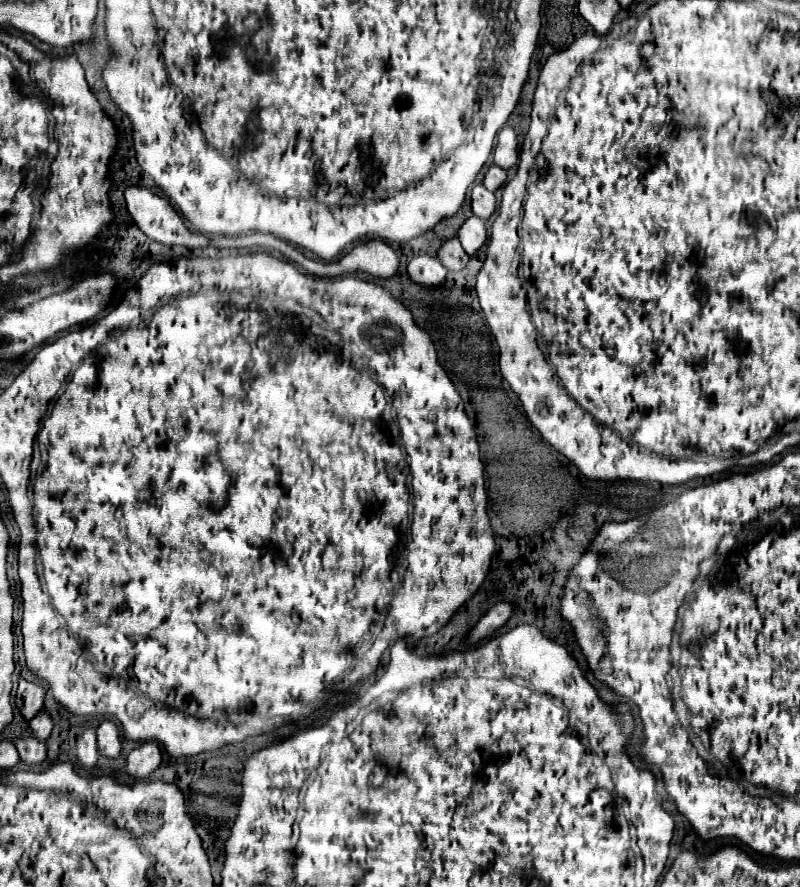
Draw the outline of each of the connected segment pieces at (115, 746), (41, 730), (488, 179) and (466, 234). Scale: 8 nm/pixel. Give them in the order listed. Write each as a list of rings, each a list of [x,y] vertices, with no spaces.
[[[102,721],[96,729],[98,739],[98,753],[104,757],[118,757],[120,755],[120,733],[112,721]]]
[[[38,713],[32,721],[30,721],[30,729],[32,729],[32,737],[38,741],[46,741],[50,737],[52,731],[52,719],[48,713]]]
[[[490,165],[488,173],[486,173],[486,177],[484,177],[484,187],[486,187],[488,191],[496,193],[496,191],[502,187],[504,181],[506,181],[506,171],[500,169],[500,167],[496,167],[496,165]]]
[[[468,217],[464,225],[458,229],[458,239],[468,255],[476,255],[486,245],[486,225],[478,217]]]

